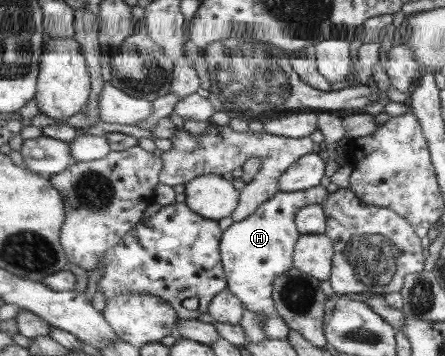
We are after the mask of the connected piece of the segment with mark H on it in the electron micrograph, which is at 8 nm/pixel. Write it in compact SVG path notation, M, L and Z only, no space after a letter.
M317 185L291 193L275 192L255 211L238 222L231 222L223 230L219 243L219 256L227 278L227 290L240 299L244 310L261 314L264 321L265 339L286 339L289 329L277 316L271 298L271 282L276 275L292 265L292 251L299 237L294 217L305 205L320 204L328 196L325 187Z

